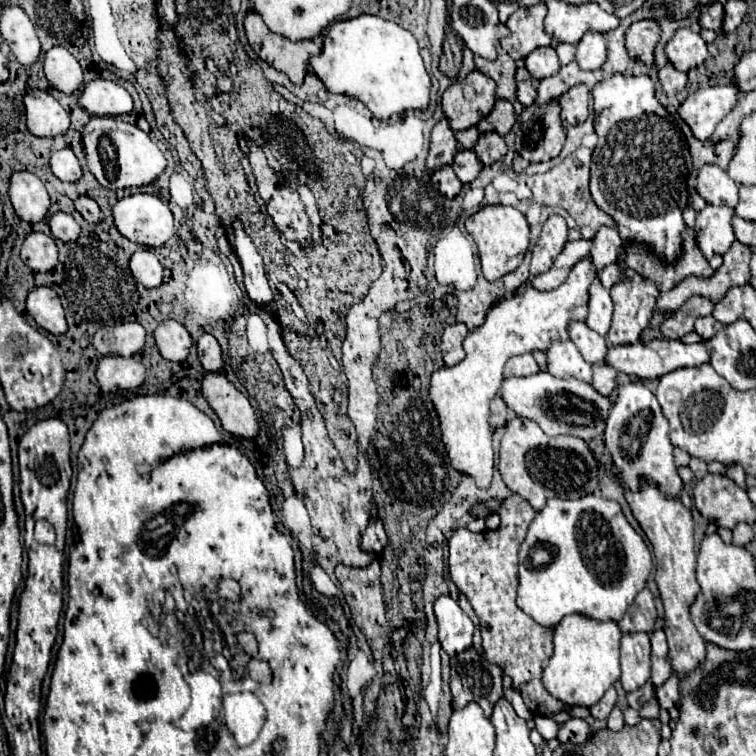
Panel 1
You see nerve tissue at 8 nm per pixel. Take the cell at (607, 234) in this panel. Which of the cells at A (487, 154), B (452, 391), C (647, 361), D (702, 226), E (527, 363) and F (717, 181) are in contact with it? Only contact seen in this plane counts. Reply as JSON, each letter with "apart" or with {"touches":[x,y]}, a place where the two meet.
{"A":"apart","B":{"touches":[593,266]},"C":"apart","D":"apart","E":"apart","F":"apart"}

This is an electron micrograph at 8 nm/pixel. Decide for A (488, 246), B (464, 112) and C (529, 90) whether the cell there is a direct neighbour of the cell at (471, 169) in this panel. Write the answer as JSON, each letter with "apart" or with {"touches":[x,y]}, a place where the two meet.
{"A":"apart","B":"apart","C":"apart"}

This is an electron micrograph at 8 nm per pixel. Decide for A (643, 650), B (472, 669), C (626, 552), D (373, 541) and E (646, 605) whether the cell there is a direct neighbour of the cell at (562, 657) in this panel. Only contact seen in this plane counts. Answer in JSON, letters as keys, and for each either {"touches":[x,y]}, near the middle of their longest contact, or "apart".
{"A":{"touches":[619,657]},"B":"apart","C":{"touches":[586,615]},"D":"apart","E":{"touches":[620,628]}}

